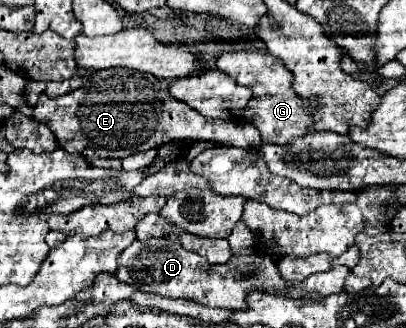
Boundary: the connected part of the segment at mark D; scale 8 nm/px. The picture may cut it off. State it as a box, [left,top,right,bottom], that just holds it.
[117,238,349,310]

